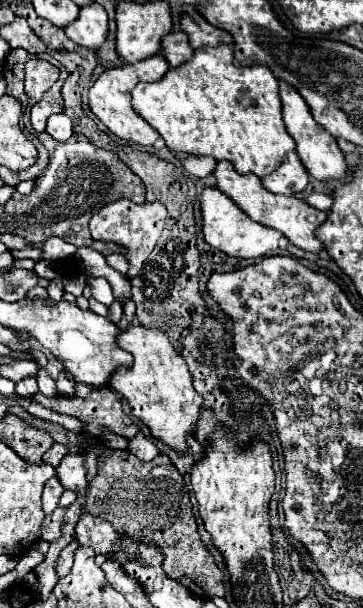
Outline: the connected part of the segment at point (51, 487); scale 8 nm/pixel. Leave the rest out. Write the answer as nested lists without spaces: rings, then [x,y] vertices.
[[[52,477],[46,487],[44,487],[44,493],[42,493],[42,509],[44,513],[52,513],[56,507],[58,507],[58,501],[60,501],[60,495],[64,493],[64,487],[60,483],[58,477]]]

